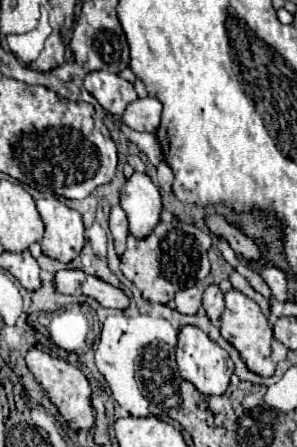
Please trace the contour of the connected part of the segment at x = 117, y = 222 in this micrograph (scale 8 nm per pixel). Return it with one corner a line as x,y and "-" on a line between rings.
113,206
111,208
109,230
111,230
113,240
115,240
115,250
121,256
125,252
125,240
127,240
129,232
127,232
127,216
125,216
125,212
119,206

